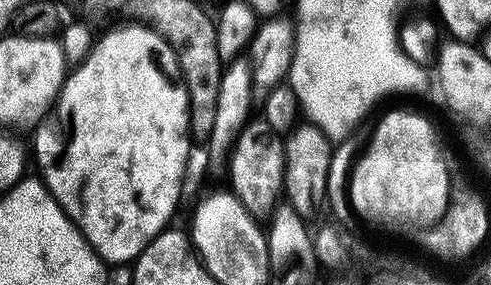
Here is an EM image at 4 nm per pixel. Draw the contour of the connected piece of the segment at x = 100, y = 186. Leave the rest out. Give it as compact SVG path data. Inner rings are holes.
M141 24L122 25L126 26L120 27L119 30L110 31L102 39L99 37L93 43L93 49L87 59L63 82L62 92L56 103L58 122L52 123L51 126L39 125L33 131L33 134L35 133L34 154L38 157L39 168L42 169L41 181L46 183L46 187L50 189L50 195L62 205L63 212L78 225L80 232L88 240L88 244L107 264L113 264L113 262L133 263L141 254L142 249L157 234L161 234L171 225L170 217L173 216L174 209L177 208L178 201L182 198L182 181L186 178L186 161L190 158L190 142L192 143L190 95L186 93L186 87L182 81L182 71L178 69L177 61L170 60L174 58L174 50L149 26Z

